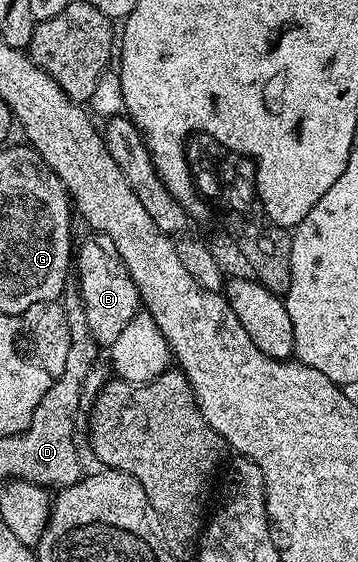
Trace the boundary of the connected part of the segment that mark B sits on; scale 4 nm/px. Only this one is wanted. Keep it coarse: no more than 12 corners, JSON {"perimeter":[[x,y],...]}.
{"perimeter":[[112,238],[76,248],[76,291],[99,346],[140,311]]}

